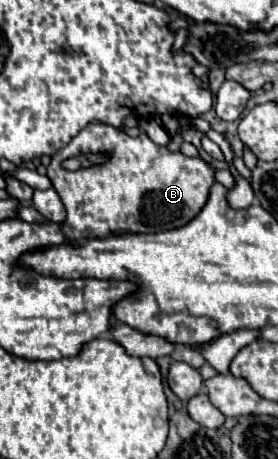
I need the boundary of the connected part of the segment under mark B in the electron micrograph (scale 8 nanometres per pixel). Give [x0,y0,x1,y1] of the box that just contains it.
[47,122,215,242]

